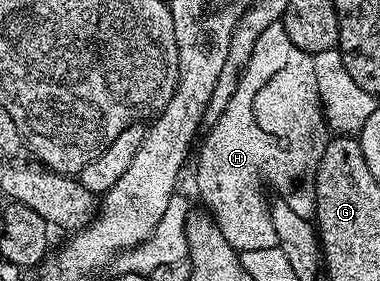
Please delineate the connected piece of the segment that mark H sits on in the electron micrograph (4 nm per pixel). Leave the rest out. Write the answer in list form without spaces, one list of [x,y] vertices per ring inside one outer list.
[[[283,22],[270,25],[270,29],[266,29],[266,33],[258,37],[254,51],[250,53],[250,61],[240,72],[238,89],[234,89],[230,105],[226,105],[222,117],[211,124],[213,127],[209,129],[208,136],[200,147],[196,183],[200,186],[201,197],[204,198],[203,206],[222,237],[226,237],[226,241],[237,253],[277,246],[270,207],[266,199],[264,203],[264,195],[260,192],[260,175],[270,186],[277,187],[281,196],[288,197],[299,185],[300,179],[307,175],[309,178],[316,164],[320,162],[329,129],[324,122],[317,85],[312,56],[298,49],[298,45],[294,45],[290,37],[286,37]]]

